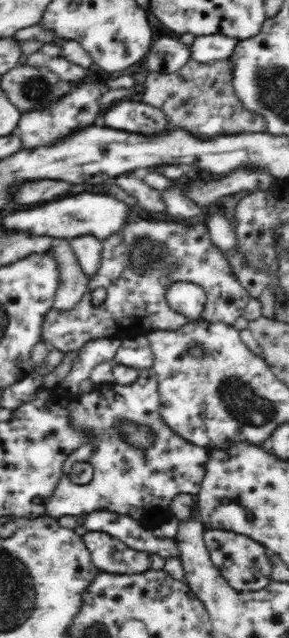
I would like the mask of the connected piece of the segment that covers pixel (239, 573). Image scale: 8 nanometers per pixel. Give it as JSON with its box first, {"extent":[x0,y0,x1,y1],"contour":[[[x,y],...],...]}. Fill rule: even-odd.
{"extent":[203,532,272,592],"contour":[[[205,532],[203,539],[211,561],[233,589],[240,592],[257,591],[272,581],[270,552],[264,545],[234,532]]]}

